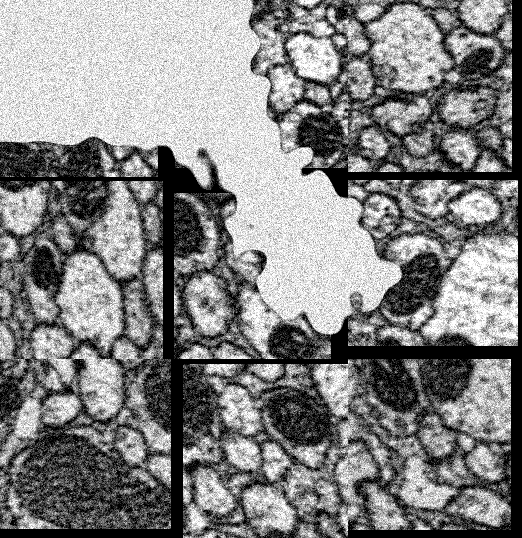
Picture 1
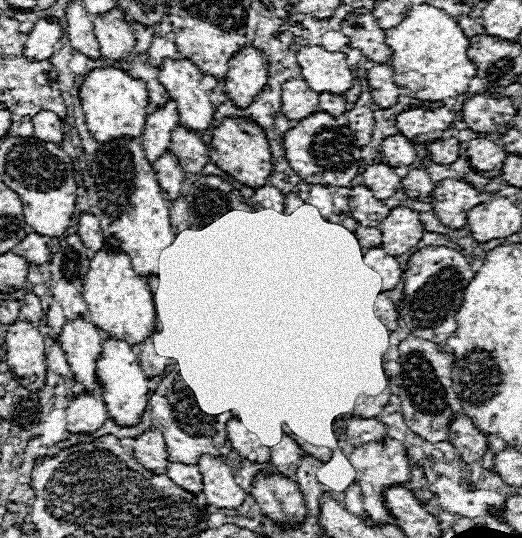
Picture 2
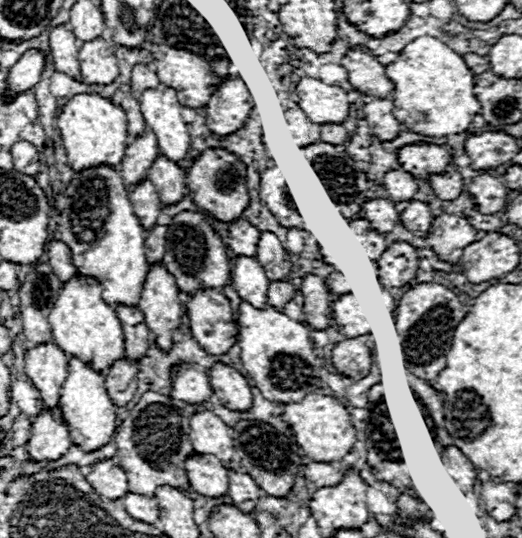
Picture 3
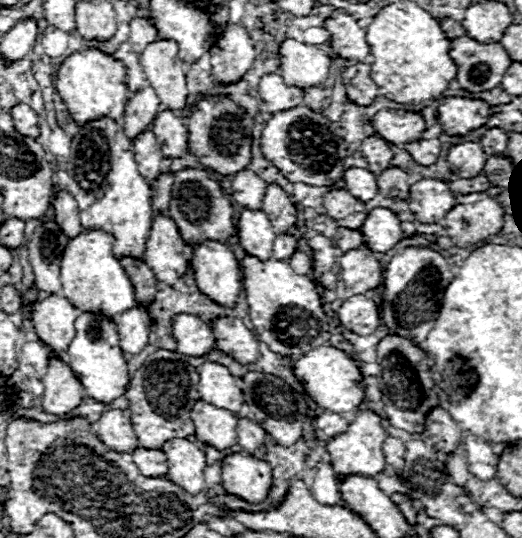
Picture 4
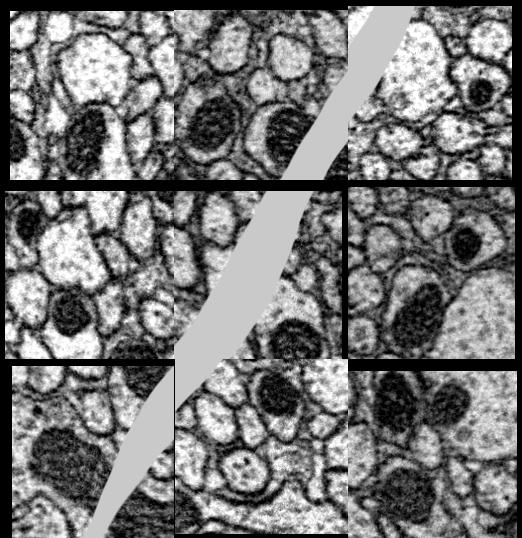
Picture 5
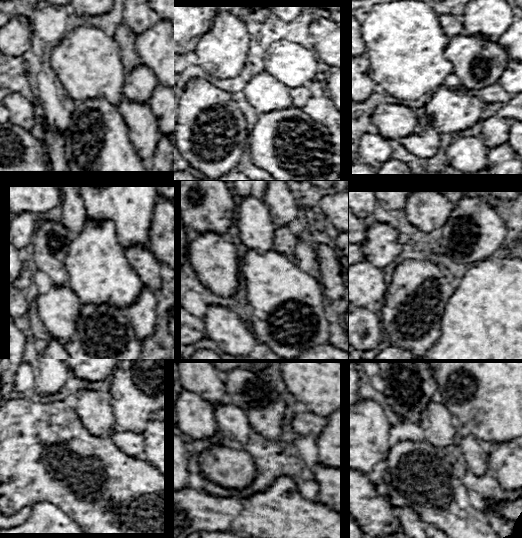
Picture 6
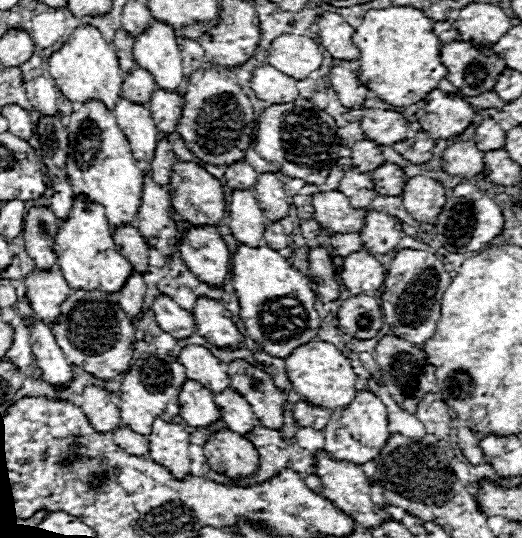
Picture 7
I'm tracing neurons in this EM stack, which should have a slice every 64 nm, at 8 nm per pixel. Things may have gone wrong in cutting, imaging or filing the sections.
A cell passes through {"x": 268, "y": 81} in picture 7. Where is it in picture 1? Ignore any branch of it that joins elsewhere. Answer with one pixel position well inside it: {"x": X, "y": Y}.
{"x": 285, "y": 88}

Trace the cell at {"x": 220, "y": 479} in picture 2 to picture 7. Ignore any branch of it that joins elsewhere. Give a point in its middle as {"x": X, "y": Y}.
{"x": 169, "y": 444}

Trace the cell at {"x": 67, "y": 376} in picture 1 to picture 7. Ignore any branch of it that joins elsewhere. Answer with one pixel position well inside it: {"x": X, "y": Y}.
{"x": 47, "y": 291}

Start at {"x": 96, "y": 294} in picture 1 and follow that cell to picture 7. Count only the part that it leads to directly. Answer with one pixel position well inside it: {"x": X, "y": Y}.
{"x": 85, "y": 251}

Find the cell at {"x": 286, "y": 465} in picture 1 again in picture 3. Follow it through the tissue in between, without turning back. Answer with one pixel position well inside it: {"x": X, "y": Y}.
{"x": 244, "y": 491}

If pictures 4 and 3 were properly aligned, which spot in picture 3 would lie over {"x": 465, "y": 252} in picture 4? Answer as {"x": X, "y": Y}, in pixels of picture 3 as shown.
{"x": 477, "y": 290}

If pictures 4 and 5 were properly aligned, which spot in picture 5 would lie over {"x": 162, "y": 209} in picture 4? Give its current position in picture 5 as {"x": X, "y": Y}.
{"x": 141, "y": 196}

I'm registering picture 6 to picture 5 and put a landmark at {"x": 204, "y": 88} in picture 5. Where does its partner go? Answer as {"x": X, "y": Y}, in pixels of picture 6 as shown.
{"x": 201, "y": 97}

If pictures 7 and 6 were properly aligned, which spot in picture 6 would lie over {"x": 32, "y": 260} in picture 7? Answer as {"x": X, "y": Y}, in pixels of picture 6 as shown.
{"x": 42, "y": 268}

